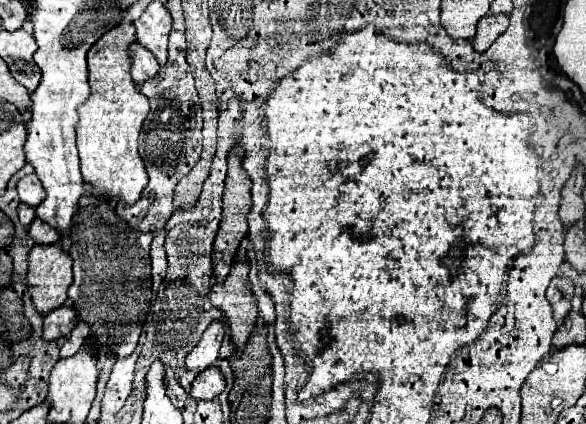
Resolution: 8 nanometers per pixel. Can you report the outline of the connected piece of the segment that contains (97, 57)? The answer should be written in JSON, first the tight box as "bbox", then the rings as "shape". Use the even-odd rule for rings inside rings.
{"bbox":[76,22,150,206],"shape":[[[120,22],[88,50],[88,84],[92,94],[78,108],[80,122],[76,126],[84,182],[100,190],[106,200],[114,198],[122,206],[132,206],[148,184],[148,174],[138,154],[138,132],[150,106],[130,76],[128,46],[134,40],[136,30],[132,22]]]}

